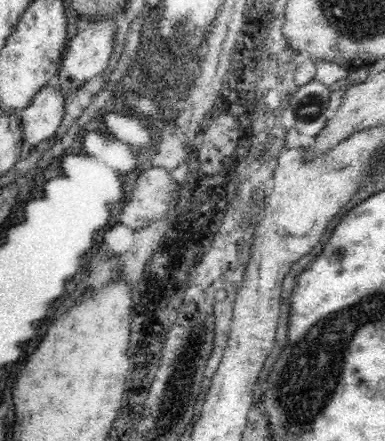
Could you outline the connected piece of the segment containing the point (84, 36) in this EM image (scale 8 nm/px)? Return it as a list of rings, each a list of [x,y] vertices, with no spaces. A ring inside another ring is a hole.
[[[111,17],[92,19],[81,26],[78,34],[69,41],[68,48],[64,51],[64,60],[60,64],[57,72],[58,84],[62,85],[64,96],[70,90],[76,90],[78,86],[82,86],[84,82],[92,80],[94,76],[98,76],[110,60],[112,56],[112,48],[115,46],[116,25]]]

